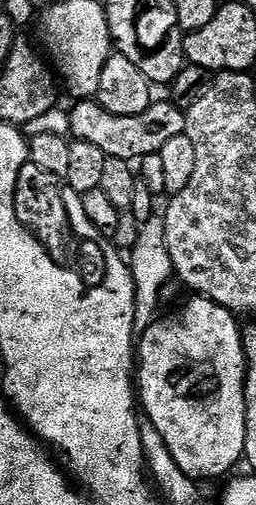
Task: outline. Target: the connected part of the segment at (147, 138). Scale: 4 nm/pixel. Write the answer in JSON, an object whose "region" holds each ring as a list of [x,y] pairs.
{"region":[[[80,99],[74,104],[75,108],[70,108],[71,117],[71,135],[78,142],[88,143],[89,145],[97,145],[97,149],[101,149],[101,153],[105,153],[108,159],[125,159],[128,161],[138,161],[144,159],[147,155],[158,155],[161,149],[165,149],[165,144],[173,137],[184,134],[187,129],[187,116],[184,108],[178,107],[173,101],[167,103],[152,102],[149,109],[145,109],[145,113],[134,115],[133,117],[121,117],[117,113],[109,113],[109,109],[105,109],[95,99]]]}

